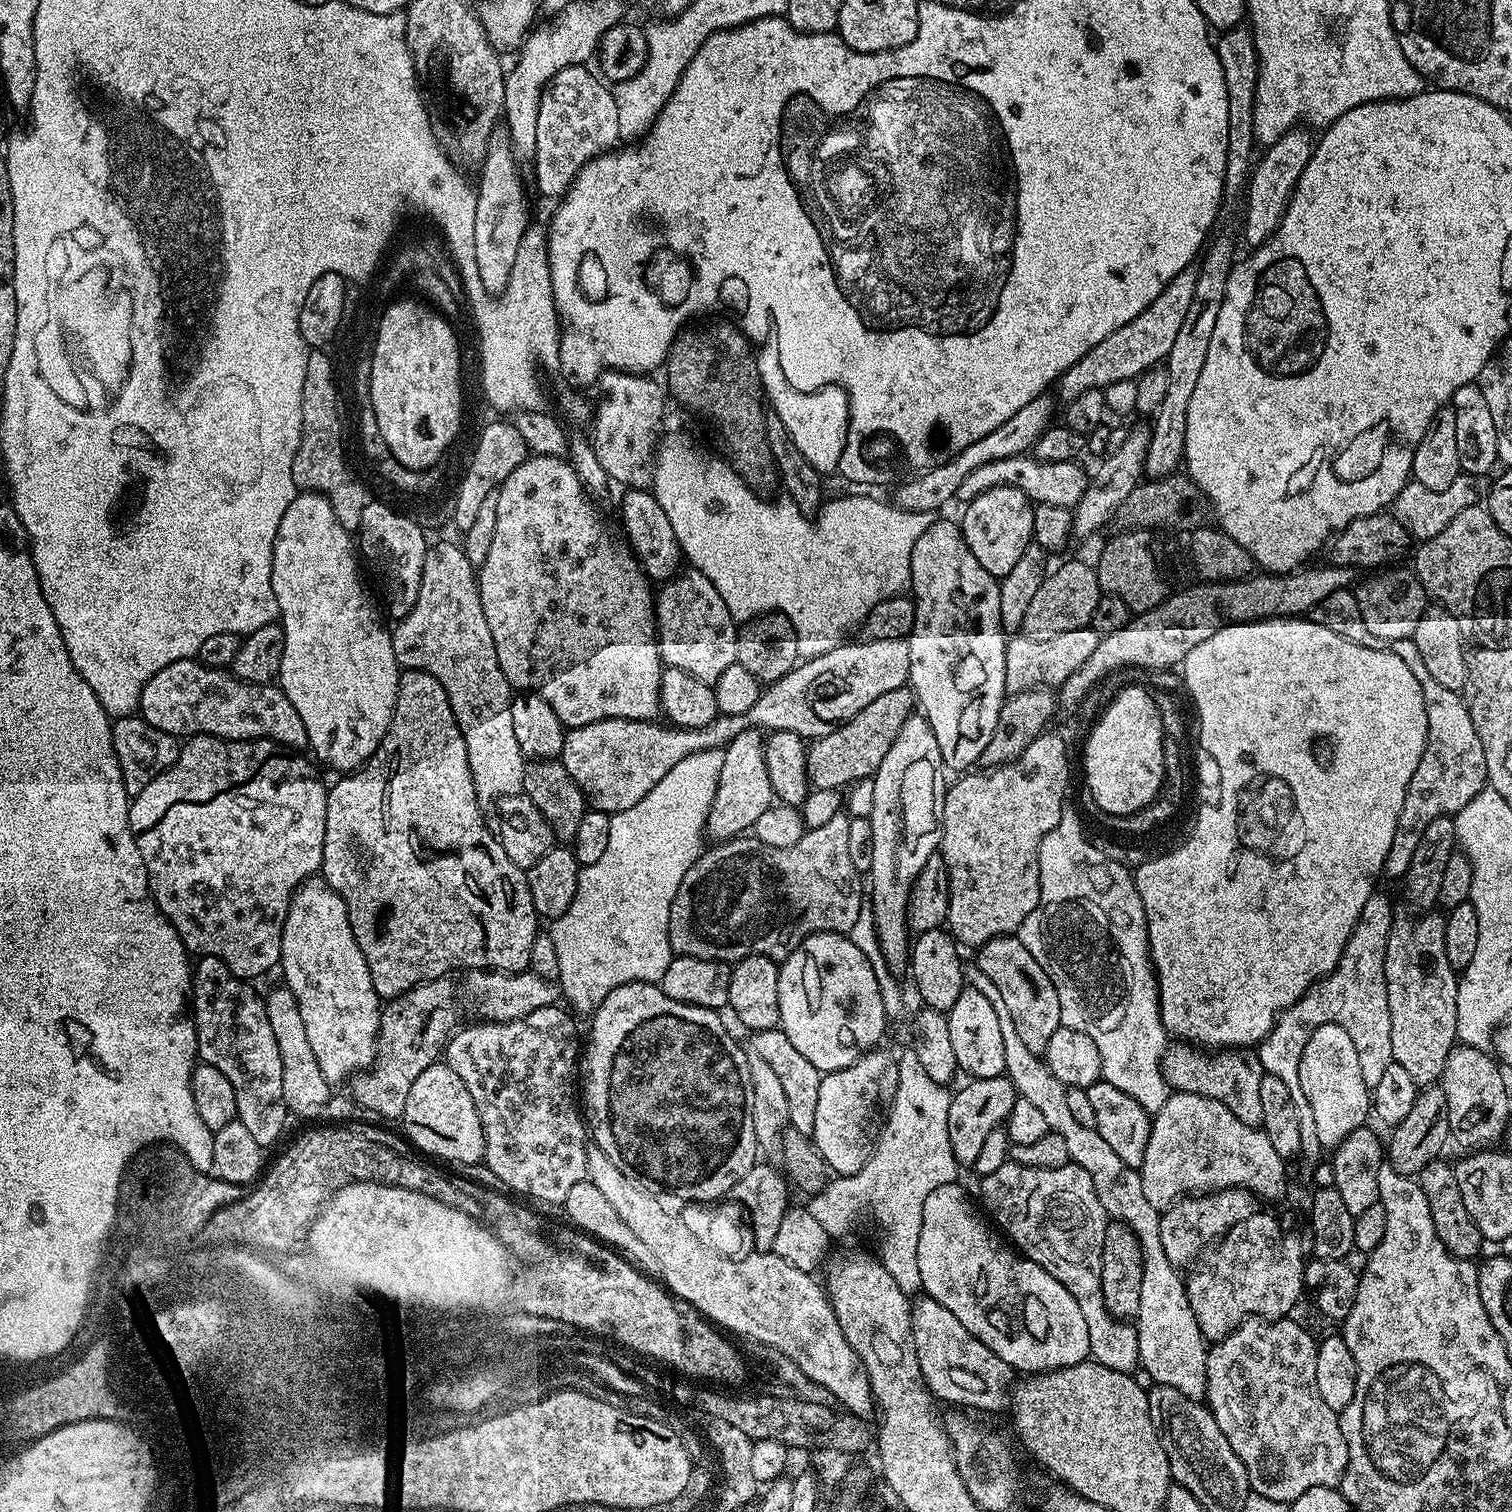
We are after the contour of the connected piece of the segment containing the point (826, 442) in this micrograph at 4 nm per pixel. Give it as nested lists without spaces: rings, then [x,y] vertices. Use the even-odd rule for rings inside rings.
[[[764,342],[759,345],[759,350],[755,353],[757,370],[760,376],[760,383],[763,387],[763,395],[766,397],[767,403],[770,405],[771,411],[778,414],[778,418],[782,422],[782,426],[790,434],[790,438],[794,442],[794,446],[798,446],[798,450],[802,452],[802,458],[806,458],[806,462],[810,462],[810,466],[814,466],[814,470],[821,474],[827,472],[835,473],[840,466],[842,458],[842,450],[848,441],[848,401],[840,398],[840,400],[820,400],[816,404],[818,398],[816,392],[803,392],[795,388],[791,379],[786,375],[784,367],[780,364],[780,349],[775,343],[768,344]]]

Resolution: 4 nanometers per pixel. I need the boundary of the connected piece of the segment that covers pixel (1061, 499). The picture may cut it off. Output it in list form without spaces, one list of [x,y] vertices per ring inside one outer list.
[[[1028,454],[1011,456],[1010,458],[998,458],[986,462],[986,466],[978,466],[971,474],[962,478],[962,486],[958,493],[961,501],[967,502],[978,498],[991,488],[998,486],[1014,486],[1028,495],[1029,500],[1036,504],[1049,504],[1050,506],[1062,506],[1075,509],[1076,504],[1082,498],[1082,494],[1088,489],[1089,473],[1079,468],[1076,460],[1066,462],[1040,462]]]

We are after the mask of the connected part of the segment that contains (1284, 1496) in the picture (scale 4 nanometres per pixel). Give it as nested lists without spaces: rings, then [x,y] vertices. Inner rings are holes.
[[[1253,1318],[1245,1320],[1225,1340],[1215,1341],[1208,1349],[1208,1361],[1206,1362],[1206,1386],[1208,1387],[1206,1407],[1208,1411],[1211,1412],[1214,1422],[1218,1422],[1218,1430],[1222,1430],[1222,1434],[1226,1434],[1226,1442],[1230,1442],[1234,1454],[1238,1454],[1242,1466],[1246,1466],[1249,1489],[1257,1496],[1270,1498],[1274,1502],[1282,1502],[1287,1505],[1291,1505],[1293,1500],[1299,1500],[1302,1494],[1306,1494],[1306,1490],[1336,1488],[1348,1465],[1348,1447],[1346,1446],[1346,1438],[1342,1434],[1339,1415],[1334,1410],[1330,1410],[1330,1406],[1326,1406],[1326,1402],[1322,1402],[1322,1394],[1318,1394],[1316,1373],[1317,1343],[1317,1337],[1312,1337],[1302,1325],[1295,1324],[1292,1318],[1283,1320]]]

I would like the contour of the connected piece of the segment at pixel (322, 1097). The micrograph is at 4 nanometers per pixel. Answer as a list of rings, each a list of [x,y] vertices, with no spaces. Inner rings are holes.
[[[286,986],[279,987],[269,996],[265,995],[263,1001],[266,1016],[270,1018],[270,1026],[274,1030],[274,1038],[278,1042],[278,1054],[282,1054],[282,1094],[293,1117],[301,1116],[304,1120],[312,1120],[323,1114],[333,1089],[318,1066],[318,1058],[314,1058],[314,1050],[310,1050],[306,1025],[302,1022],[302,1010],[298,1010],[294,994]]]

